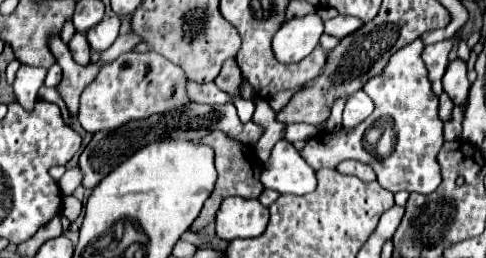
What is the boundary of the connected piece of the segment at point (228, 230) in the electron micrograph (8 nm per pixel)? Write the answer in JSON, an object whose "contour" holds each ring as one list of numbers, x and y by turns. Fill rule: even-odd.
{"contour":[[227,197,217,211,217,237,233,241,239,237,259,237,269,221,269,209,259,199]]}

